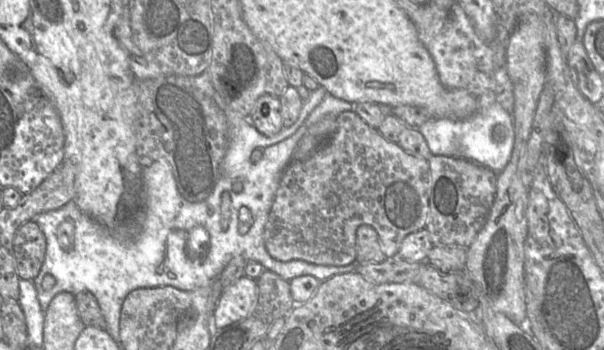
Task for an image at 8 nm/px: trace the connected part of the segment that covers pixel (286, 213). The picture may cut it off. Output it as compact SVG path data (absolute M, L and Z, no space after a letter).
M345 111L336 117L337 127L334 133L305 159L293 159L283 170L275 193L273 204L264 230L264 245L269 255L278 261L305 261L326 266L346 266L356 261L356 233L362 225L372 227L379 238L381 249L387 258L397 258L404 238L425 228L428 215L427 189L430 183L430 166L428 160L412 155L397 143L386 140L376 128L367 124L357 113Z

